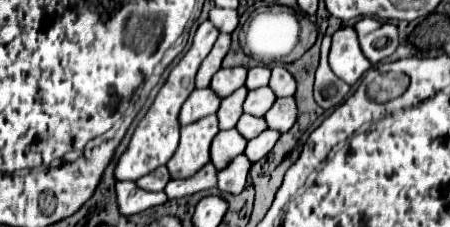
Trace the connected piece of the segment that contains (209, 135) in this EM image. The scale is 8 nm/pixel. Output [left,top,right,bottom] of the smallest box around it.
[167,115,219,179]

